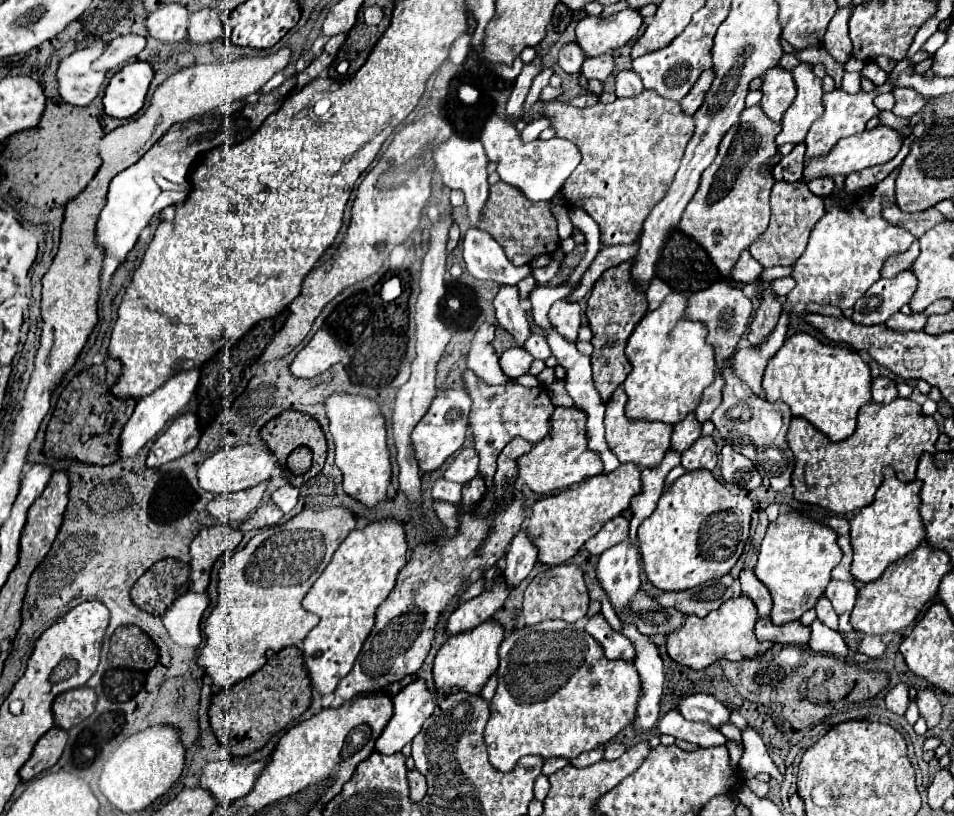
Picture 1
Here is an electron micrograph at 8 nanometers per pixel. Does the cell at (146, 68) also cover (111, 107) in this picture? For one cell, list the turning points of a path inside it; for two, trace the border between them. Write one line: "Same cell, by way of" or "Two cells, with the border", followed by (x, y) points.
Same cell, by way of (125, 88)

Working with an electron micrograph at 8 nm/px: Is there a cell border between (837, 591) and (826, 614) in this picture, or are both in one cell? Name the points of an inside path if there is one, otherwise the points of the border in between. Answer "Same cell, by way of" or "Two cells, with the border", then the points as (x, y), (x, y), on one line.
Two cells, with the border (825, 595), (831, 602), (832, 608), (834, 608), (836, 614), (838, 614), (839, 616)

